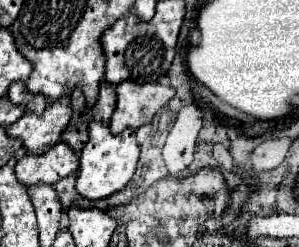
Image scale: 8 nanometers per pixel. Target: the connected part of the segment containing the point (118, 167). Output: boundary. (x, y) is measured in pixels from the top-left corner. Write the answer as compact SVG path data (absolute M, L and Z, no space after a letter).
M90 122L90 140L80 152L76 192L88 200L102 200L120 192L122 188L126 188L130 178L134 176L138 156L140 156L140 148L136 144L132 128L114 136L106 124Z

